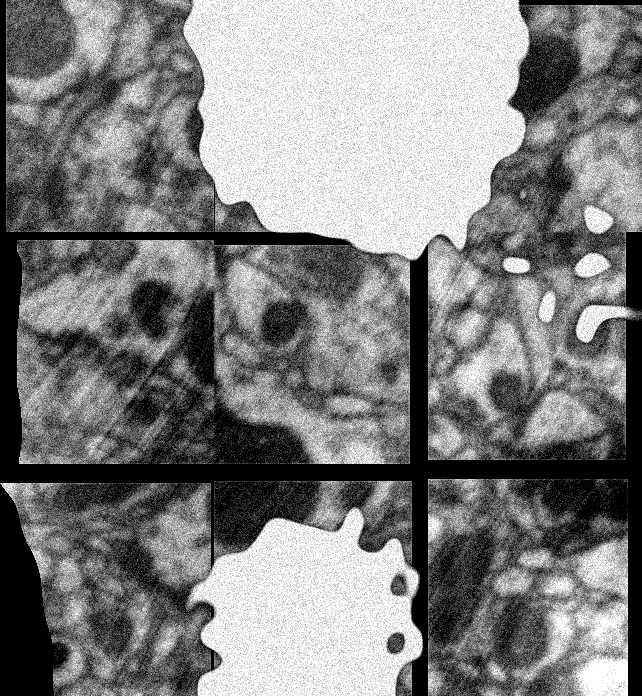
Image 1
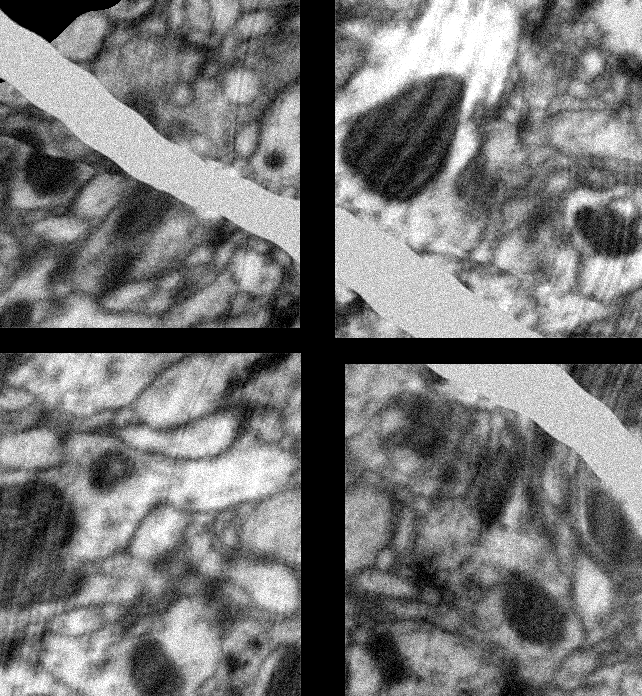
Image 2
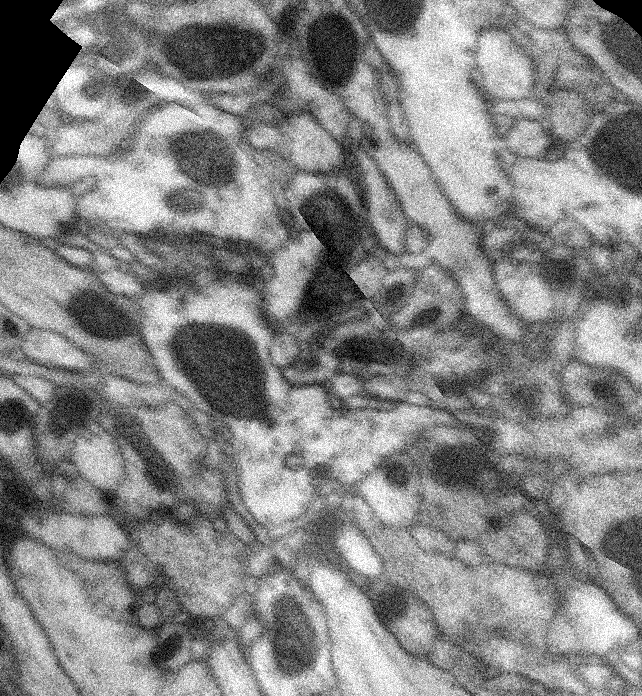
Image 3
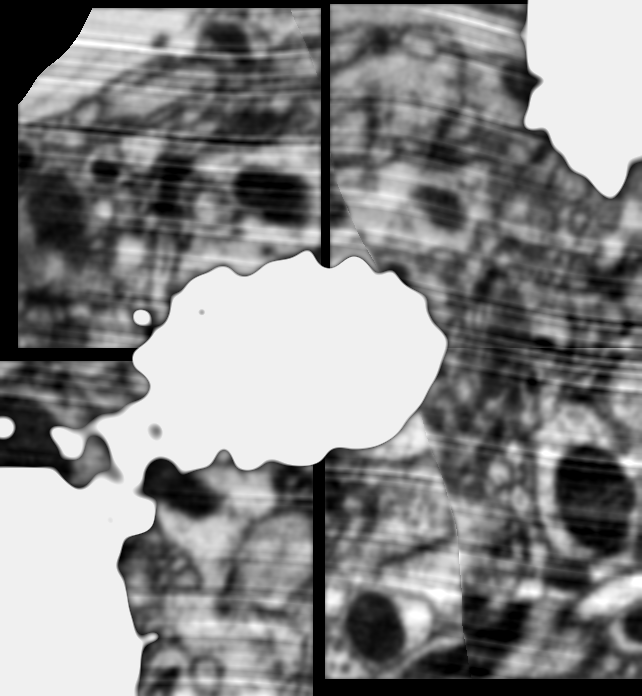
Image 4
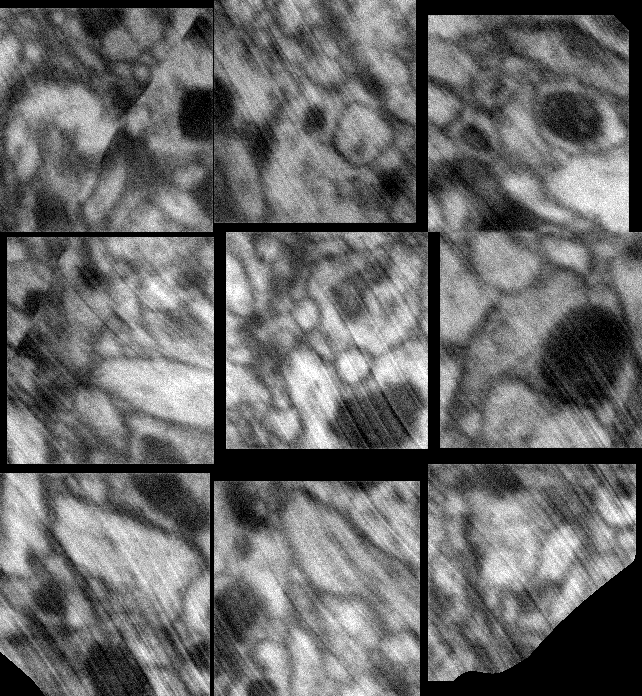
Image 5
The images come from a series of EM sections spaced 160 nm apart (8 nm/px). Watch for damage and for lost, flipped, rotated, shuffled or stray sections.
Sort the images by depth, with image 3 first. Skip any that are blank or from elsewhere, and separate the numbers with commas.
3, 5, 4, 1, 2

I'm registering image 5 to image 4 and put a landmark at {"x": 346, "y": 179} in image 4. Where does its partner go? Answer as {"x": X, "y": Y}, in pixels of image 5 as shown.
{"x": 222, "y": 155}

